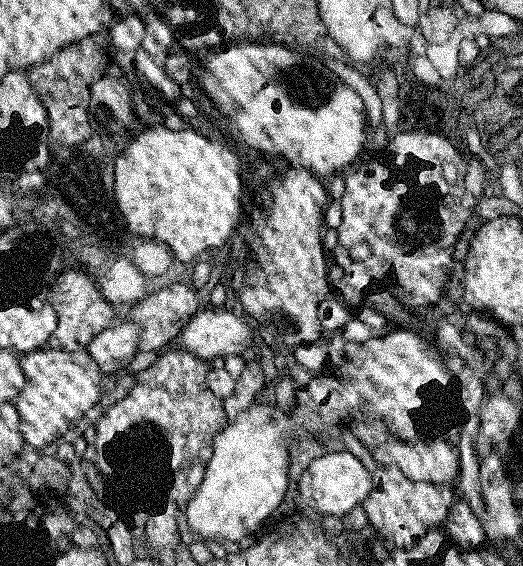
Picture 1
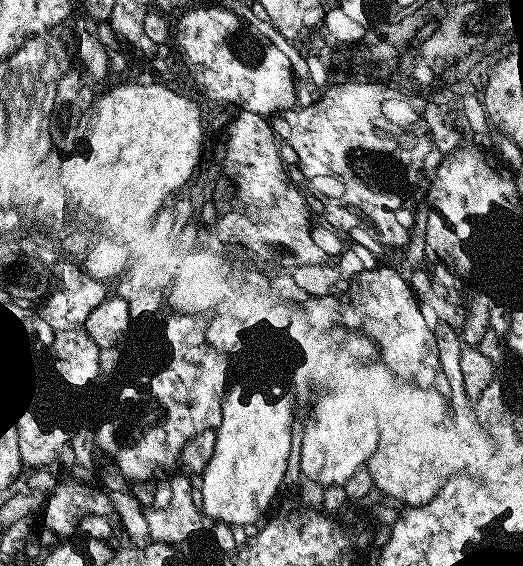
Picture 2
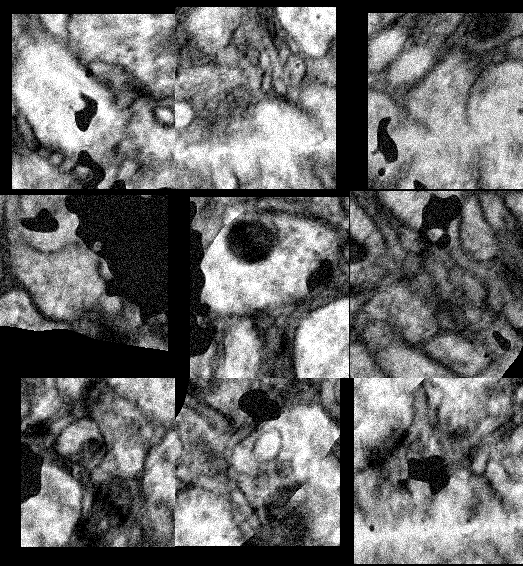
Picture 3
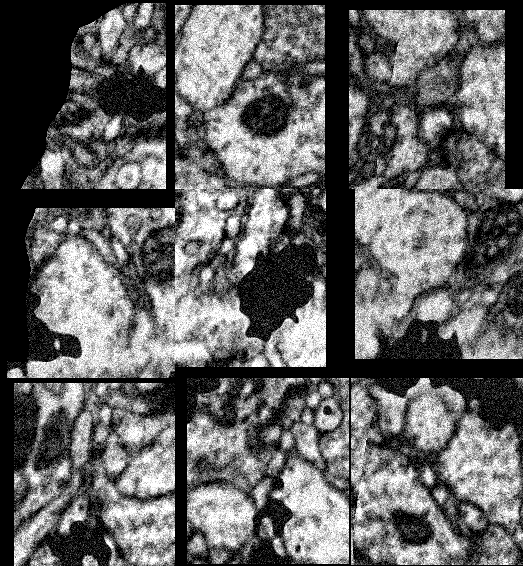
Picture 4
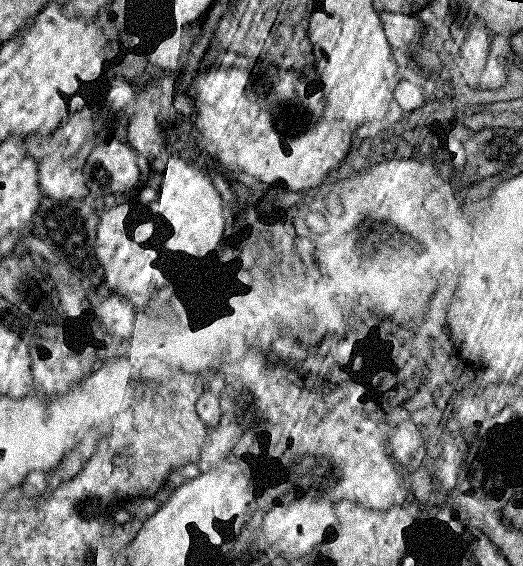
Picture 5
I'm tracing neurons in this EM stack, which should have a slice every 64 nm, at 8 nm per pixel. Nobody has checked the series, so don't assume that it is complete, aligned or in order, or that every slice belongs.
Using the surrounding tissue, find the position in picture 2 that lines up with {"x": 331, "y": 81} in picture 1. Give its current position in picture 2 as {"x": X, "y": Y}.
{"x": 264, "y": 44}

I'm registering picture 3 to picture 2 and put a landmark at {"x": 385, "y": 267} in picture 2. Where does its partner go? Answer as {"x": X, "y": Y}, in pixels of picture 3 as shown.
{"x": 460, "y": 466}

